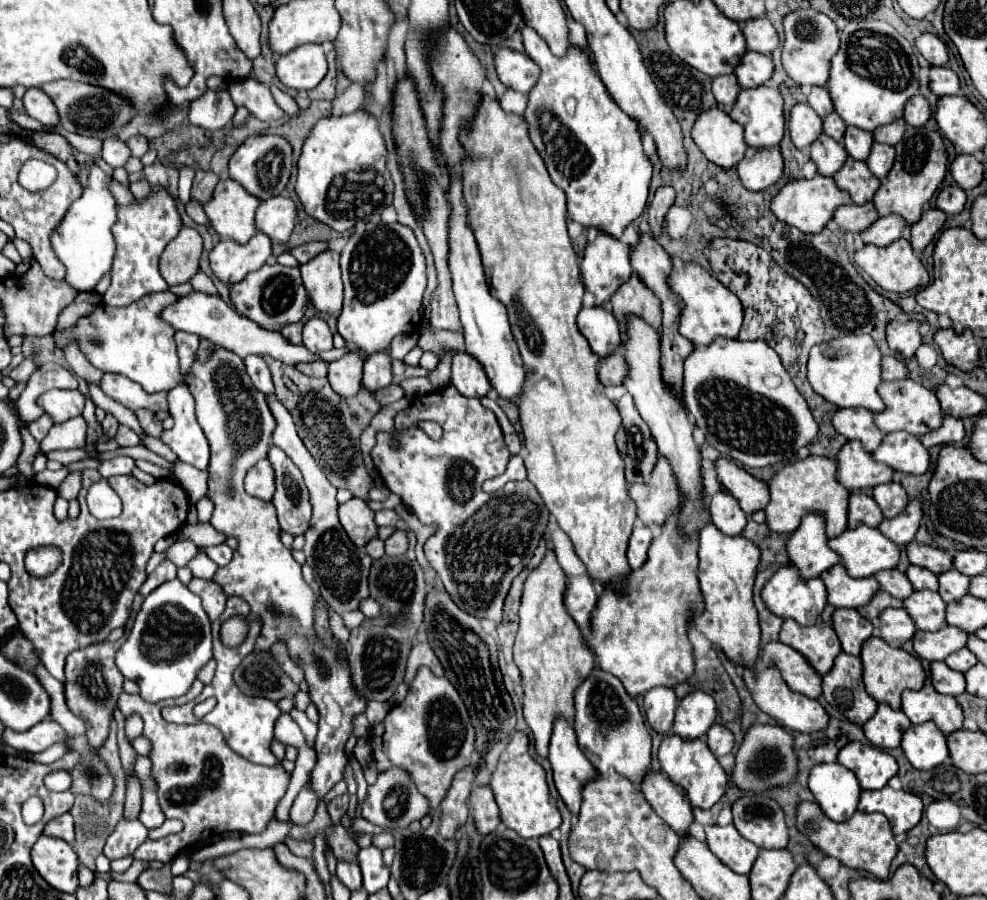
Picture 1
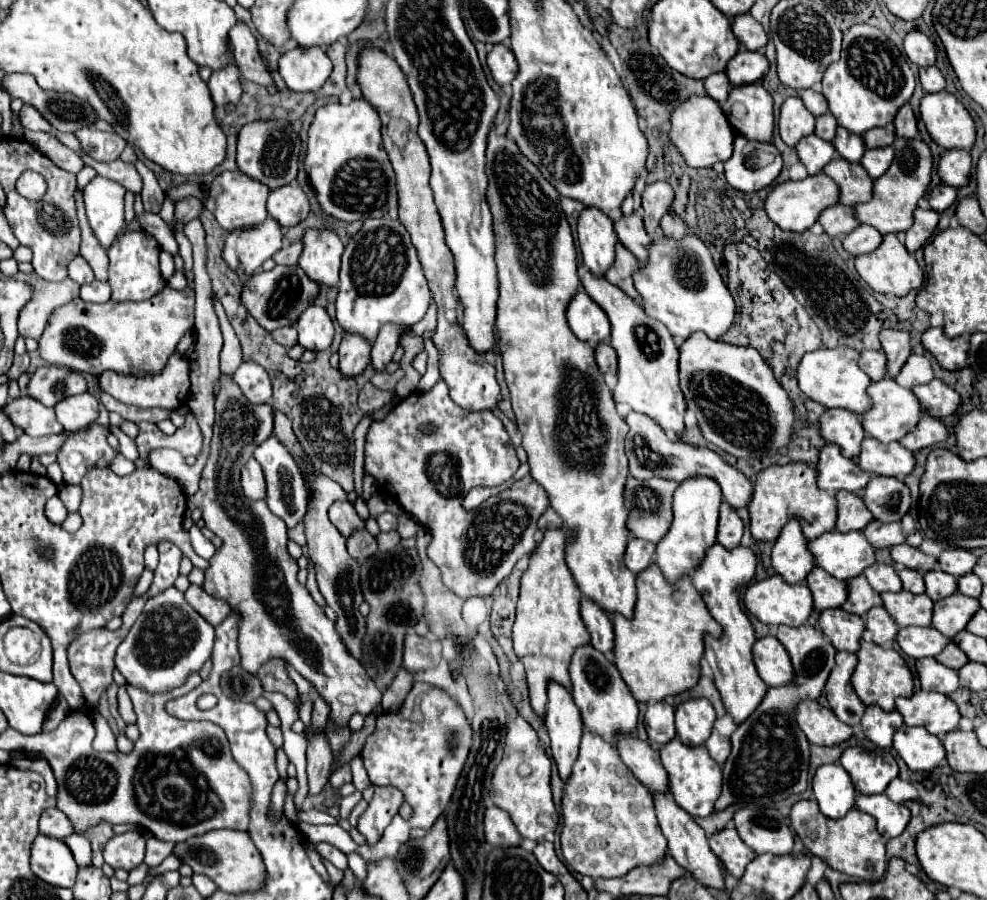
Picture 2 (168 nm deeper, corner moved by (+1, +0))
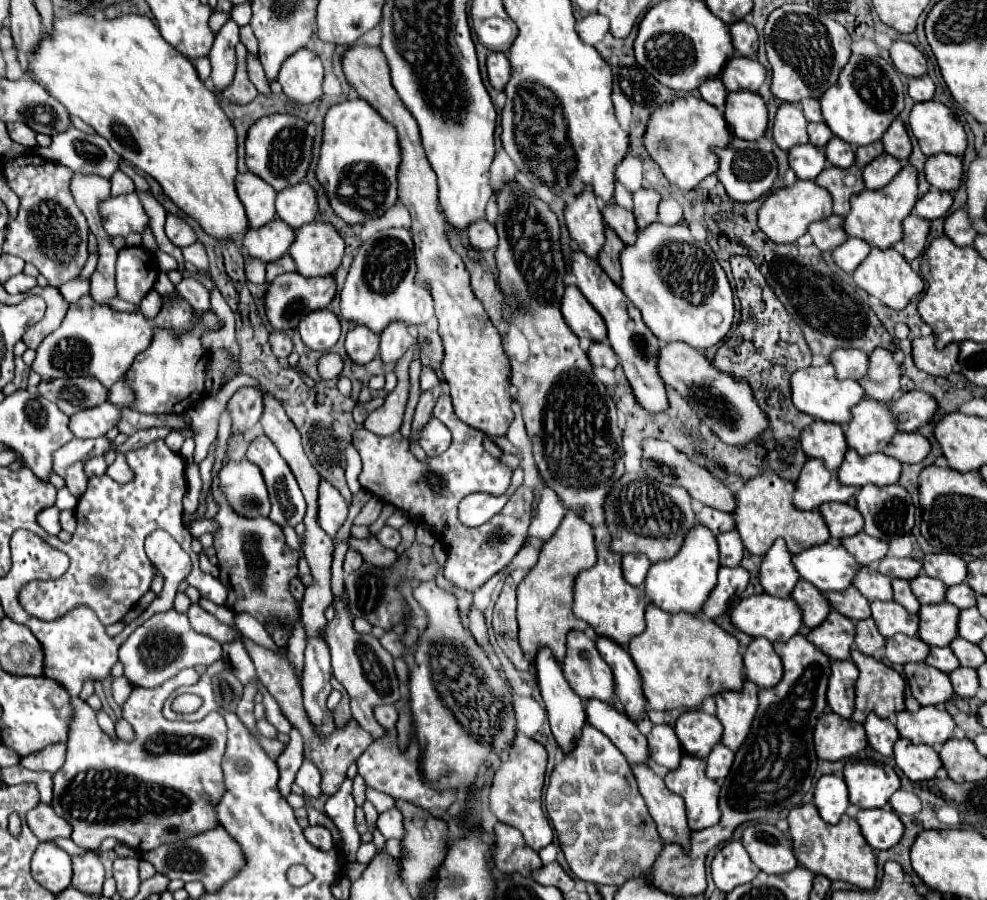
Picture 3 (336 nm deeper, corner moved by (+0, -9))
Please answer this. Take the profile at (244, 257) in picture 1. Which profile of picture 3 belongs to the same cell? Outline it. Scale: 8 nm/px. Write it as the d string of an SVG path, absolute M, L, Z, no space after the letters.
M274 218L270 224L254 230L250 228L244 234L244 250L252 258L260 258L262 262L274 262L286 254L290 244L294 242L294 228L290 228L280 218Z

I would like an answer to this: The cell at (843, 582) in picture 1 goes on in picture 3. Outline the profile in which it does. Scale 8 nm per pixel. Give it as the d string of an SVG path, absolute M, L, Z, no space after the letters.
M800 580L790 598L798 604L798 608L802 610L802 622L808 626L808 628L816 628L818 624L822 624L822 620L828 616L830 612L830 604L826 604L824 596L812 586L812 584L806 584L804 580Z

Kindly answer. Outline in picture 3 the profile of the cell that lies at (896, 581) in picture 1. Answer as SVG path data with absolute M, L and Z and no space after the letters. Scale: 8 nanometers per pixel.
M862 566L852 582L860 594L868 600L892 600L890 596L890 578L882 576L870 566Z

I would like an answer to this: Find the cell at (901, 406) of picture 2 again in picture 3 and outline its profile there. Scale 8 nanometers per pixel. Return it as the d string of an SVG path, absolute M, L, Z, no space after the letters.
M862 398L862 402L850 412L852 418L848 426L844 426L848 448L854 448L860 456L882 452L882 448L886 448L890 438L896 434L888 406Z

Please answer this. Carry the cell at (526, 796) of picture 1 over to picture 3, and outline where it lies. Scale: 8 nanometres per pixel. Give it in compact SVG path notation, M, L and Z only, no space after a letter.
M520 730L512 742L512 748L502 758L490 788L490 812L504 824L518 828L524 834L526 844L532 850L542 850L554 840L552 826L542 810L542 786L546 774L546 750L536 740L526 738Z

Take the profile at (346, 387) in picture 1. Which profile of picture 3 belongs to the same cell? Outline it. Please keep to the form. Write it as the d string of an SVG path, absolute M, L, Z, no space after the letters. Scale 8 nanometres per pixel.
M356 324L346 336L346 352L356 364L368 364L374 356L378 356L378 342L378 334L362 324Z

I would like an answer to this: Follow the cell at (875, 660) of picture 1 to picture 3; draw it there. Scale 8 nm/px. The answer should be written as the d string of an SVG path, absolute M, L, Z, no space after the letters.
M852 650L850 660L860 670L860 676L856 682L856 710L852 714L854 722L864 724L866 716L872 710L880 718L890 718L890 716L894 716L894 712L900 712L904 708L904 686L906 686L906 682L902 680L902 676L898 672L894 672L892 668L888 668L886 664L882 664L880 660L876 660L872 656L862 656L862 652L858 652L858 650Z

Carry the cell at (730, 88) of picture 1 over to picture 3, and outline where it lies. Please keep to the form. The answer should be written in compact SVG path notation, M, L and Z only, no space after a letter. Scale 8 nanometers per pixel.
M712 78L712 80L706 80L700 84L700 96L702 100L706 100L708 104L716 106L716 108L724 108L724 102L726 102L726 88L724 84L720 82L720 78Z

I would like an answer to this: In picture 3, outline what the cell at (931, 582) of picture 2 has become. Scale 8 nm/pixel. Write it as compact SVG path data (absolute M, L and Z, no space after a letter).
M922 574L910 580L910 590L920 604L940 604L944 602L942 596L946 592L946 586L942 584L942 580L934 580L932 576Z

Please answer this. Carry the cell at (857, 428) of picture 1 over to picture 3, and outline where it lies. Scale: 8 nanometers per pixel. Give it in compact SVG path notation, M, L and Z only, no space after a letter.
M812 422L800 432L802 452L808 458L818 458L824 462L828 470L838 470L842 464L842 456L846 454L846 438L842 436L842 428L830 422Z

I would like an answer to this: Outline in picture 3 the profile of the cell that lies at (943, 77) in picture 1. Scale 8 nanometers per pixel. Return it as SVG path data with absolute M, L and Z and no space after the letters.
M924 74L924 76L918 76L918 78L910 78L908 96L910 96L914 102L932 100L932 96L934 96L934 82L930 80L930 76Z

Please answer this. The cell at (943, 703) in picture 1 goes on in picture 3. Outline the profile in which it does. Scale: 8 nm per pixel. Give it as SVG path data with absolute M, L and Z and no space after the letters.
M922 706L918 712L898 712L896 728L898 734L908 738L912 744L922 742L940 748L952 736L956 724L942 706Z

